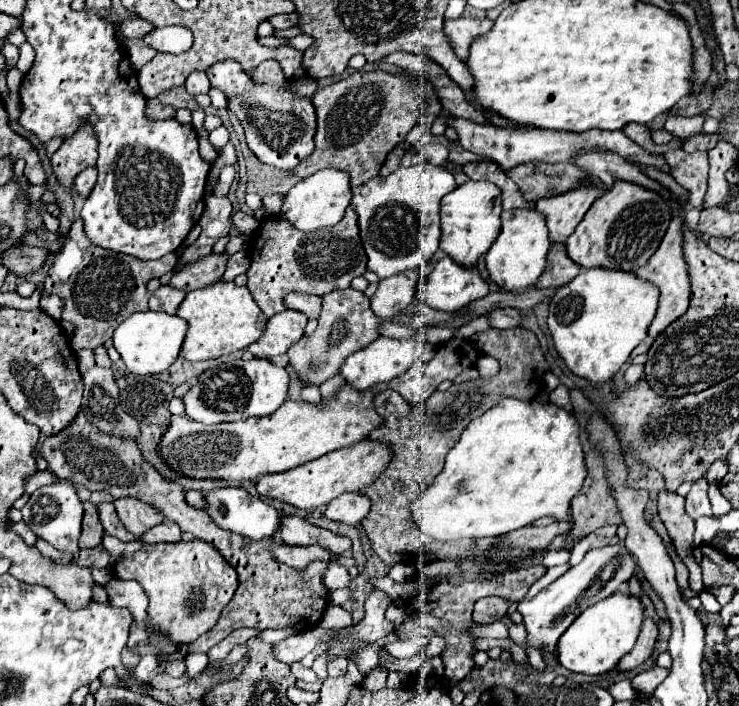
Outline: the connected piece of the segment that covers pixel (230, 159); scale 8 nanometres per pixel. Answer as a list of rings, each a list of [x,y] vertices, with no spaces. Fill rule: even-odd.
[[[227,143],[227,147],[223,149],[223,153],[218,156],[214,166],[212,167],[209,177],[208,177],[208,184],[207,184],[207,193],[205,193],[205,199],[211,195],[209,191],[211,191],[211,183],[213,183],[213,179],[219,178],[221,169],[225,165],[235,165],[237,162],[236,151],[231,143]]]

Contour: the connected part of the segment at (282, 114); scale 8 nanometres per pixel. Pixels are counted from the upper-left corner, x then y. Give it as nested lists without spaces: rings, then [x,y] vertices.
[[[275,59],[263,61],[253,73],[249,73],[249,77],[257,83],[257,87],[241,97],[229,99],[227,107],[241,121],[247,145],[259,157],[259,161],[283,171],[293,171],[303,159],[313,153],[313,137],[317,127],[315,107],[311,99],[299,99],[293,93],[285,91],[289,79],[285,79]]]

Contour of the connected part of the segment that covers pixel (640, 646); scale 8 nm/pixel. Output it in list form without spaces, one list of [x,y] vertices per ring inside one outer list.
[[[647,617],[643,621],[643,629],[641,629],[641,635],[639,635],[633,651],[627,653],[627,657],[623,657],[623,661],[619,661],[619,671],[631,671],[631,669],[639,667],[641,663],[645,663],[653,653],[657,635],[659,635],[657,623]]]

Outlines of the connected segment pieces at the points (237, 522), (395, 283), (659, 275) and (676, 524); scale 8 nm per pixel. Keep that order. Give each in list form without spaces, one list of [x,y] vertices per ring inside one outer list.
[[[221,487],[221,489],[211,489],[205,493],[205,511],[207,515],[221,527],[235,531],[243,537],[249,539],[263,539],[271,537],[279,531],[279,513],[275,507],[267,505],[259,497],[251,497],[243,487]]]
[[[439,251],[431,259],[431,263],[421,265],[419,269],[411,269],[407,273],[397,273],[395,277],[381,279],[377,293],[371,297],[373,313],[389,319],[395,313],[399,313],[401,309],[405,309],[407,305],[411,305],[415,299],[415,285],[419,285],[419,281],[423,281],[423,277],[427,277],[427,273],[433,269],[435,261],[439,261],[443,255],[445,253]]]
[[[675,215],[669,223],[669,229],[659,245],[659,249],[651,255],[651,259],[647,261],[647,265],[643,265],[641,269],[635,271],[639,277],[655,283],[661,291],[661,299],[659,299],[659,309],[657,315],[649,327],[649,337],[657,337],[669,323],[673,323],[675,319],[679,319],[687,307],[689,307],[689,297],[691,297],[691,281],[689,281],[689,269],[687,269],[687,261],[683,257],[683,219],[679,215]]]
[[[661,491],[657,499],[657,512],[663,525],[667,527],[669,537],[675,541],[677,555],[689,569],[689,587],[699,593],[705,589],[703,579],[701,579],[701,567],[695,563],[691,557],[691,547],[693,547],[693,531],[695,531],[695,521],[687,517],[683,509],[685,499],[677,493],[671,491]]]

